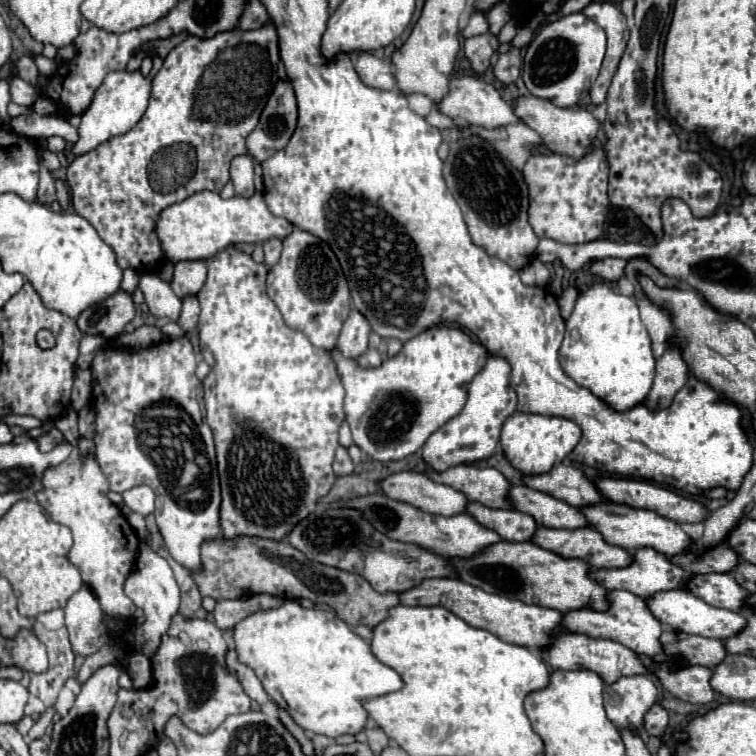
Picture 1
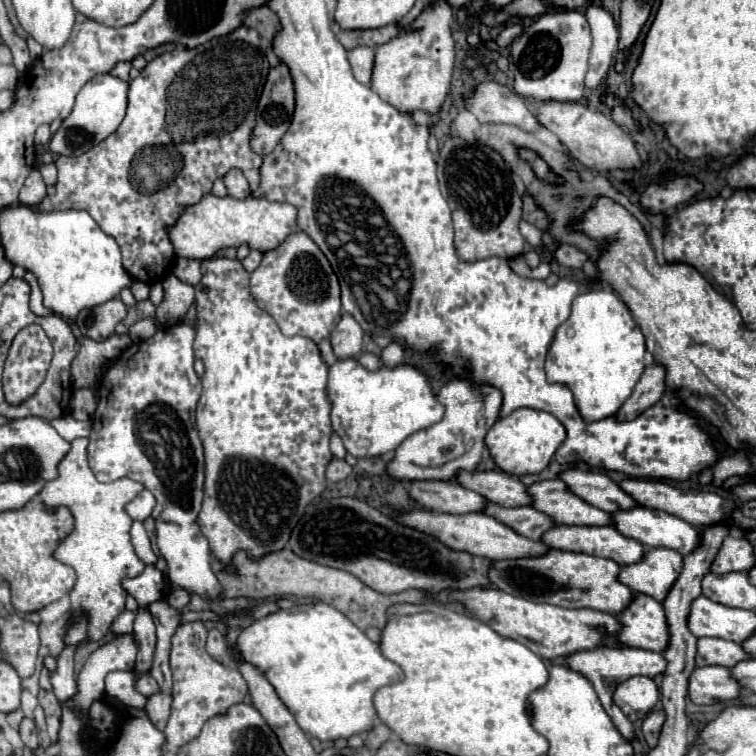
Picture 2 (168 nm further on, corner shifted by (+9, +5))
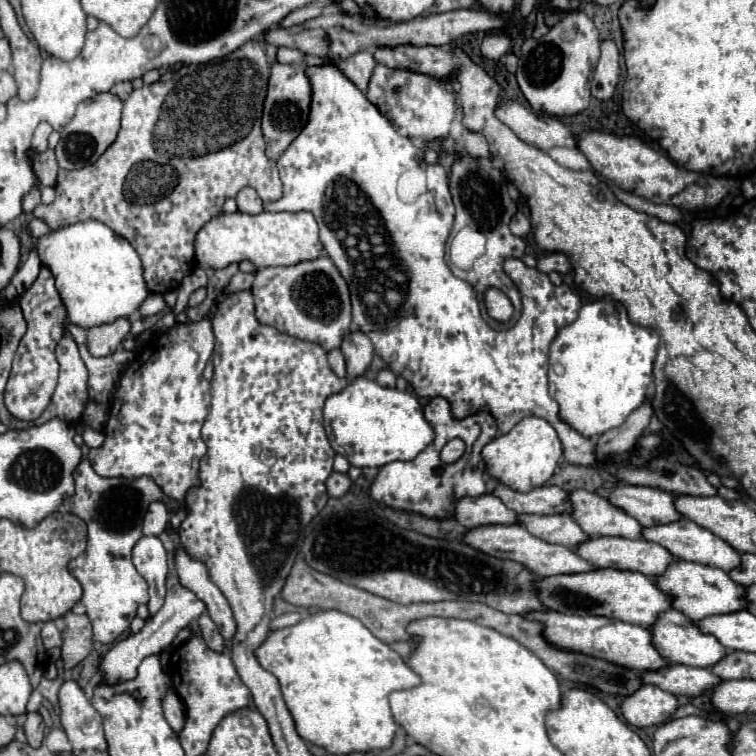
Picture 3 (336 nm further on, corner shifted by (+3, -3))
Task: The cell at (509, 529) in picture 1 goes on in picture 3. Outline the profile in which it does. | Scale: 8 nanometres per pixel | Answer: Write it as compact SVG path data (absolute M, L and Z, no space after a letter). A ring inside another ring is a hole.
M569 514L557 516L519 516L519 522L537 538L553 544L561 544L567 548L577 548L581 542L589 540L591 536L581 530L581 526Z

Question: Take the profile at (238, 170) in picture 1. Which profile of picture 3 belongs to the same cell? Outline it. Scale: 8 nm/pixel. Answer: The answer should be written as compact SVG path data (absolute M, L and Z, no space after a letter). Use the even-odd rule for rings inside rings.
M243 188L239 194L237 194L237 206L239 206L239 212L245 212L245 214L259 214L263 212L263 202L259 200L257 192L253 188Z

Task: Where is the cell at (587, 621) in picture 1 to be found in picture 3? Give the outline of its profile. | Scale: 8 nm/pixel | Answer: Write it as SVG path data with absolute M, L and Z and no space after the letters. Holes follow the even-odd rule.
M679 610L663 612L659 616L659 620L653 624L651 632L653 632L653 644L657 646L661 656L667 658L671 664L687 664L687 666L711 668L727 654L727 648L721 646L721 642L713 634L703 634L699 630L699 626Z

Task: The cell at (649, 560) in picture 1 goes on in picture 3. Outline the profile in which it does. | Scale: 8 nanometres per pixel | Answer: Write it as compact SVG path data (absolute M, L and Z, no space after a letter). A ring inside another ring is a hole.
M677 560L667 568L663 576L657 578L657 584L659 588L663 588L663 592L671 592L675 596L673 608L681 610L695 622L713 614L729 614L747 608L747 598L745 598L747 588L743 584L735 584L727 572L705 564Z

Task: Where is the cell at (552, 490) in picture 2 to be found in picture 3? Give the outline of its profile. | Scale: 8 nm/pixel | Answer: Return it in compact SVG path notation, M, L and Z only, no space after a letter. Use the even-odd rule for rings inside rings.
M573 490L571 504L571 516L591 536L621 536L629 540L643 538L643 526L633 516L629 516L625 510L617 508L607 498L595 492Z

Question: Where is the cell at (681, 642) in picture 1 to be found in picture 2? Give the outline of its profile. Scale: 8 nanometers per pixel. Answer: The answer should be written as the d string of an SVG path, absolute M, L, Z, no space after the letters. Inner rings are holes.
M699 638L697 640L697 656L695 656L697 666L719 664L719 666L731 668L745 658L749 656L743 652L743 648L737 642L729 642L723 638Z

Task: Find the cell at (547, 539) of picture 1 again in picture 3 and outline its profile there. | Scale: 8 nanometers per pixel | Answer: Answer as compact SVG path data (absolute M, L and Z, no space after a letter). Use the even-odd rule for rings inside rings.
M599 536L591 538L575 548L575 552L585 558L587 562L595 564L597 568L615 568L615 570L633 570L641 572L645 576L661 576L667 566L673 562L673 554L663 548L661 544L649 542L649 540L627 540L627 538L613 538L613 536Z

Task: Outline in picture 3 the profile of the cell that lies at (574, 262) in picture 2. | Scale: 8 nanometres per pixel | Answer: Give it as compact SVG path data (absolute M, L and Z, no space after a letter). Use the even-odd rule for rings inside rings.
M559 252L547 254L547 256L539 258L539 260L537 260L537 268L539 268L541 272L545 272L545 274L549 274L549 272L559 272L559 274L571 272L571 264L569 264L567 256L565 256L565 254L559 254Z

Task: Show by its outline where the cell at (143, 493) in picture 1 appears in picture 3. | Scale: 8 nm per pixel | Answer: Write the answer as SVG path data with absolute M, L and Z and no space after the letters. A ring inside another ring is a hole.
M153 502L147 510L145 522L143 522L143 534L145 536L159 536L169 528L169 510L163 502Z

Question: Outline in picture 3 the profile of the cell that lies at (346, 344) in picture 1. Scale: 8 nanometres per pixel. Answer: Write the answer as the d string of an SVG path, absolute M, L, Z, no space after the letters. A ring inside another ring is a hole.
M351 332L343 344L341 352L347 362L347 378L353 380L355 376L363 376L371 364L373 358L373 344L363 332Z

